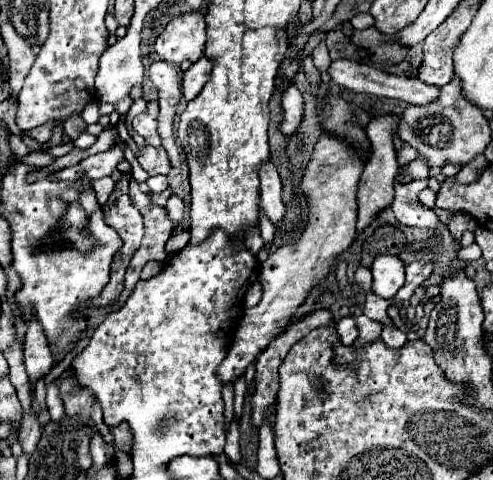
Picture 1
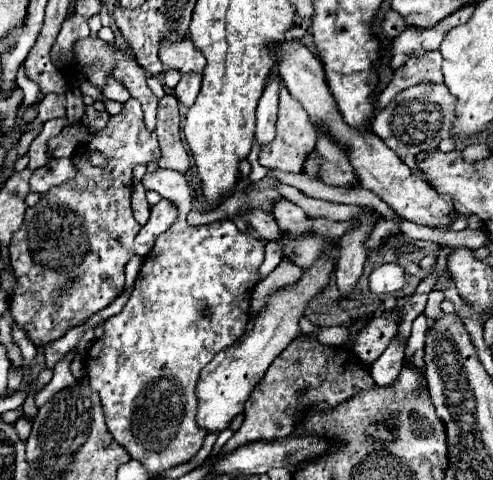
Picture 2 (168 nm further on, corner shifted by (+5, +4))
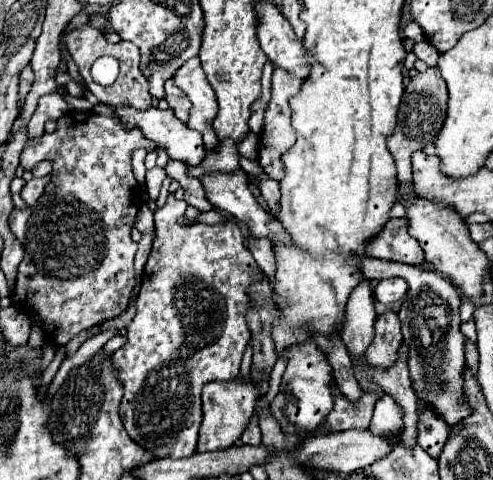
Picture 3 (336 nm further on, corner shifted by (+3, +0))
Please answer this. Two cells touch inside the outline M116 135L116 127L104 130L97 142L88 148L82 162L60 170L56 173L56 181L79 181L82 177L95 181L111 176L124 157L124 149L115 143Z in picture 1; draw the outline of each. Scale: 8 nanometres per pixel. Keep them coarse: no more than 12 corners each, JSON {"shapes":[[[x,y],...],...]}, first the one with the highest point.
{"shapes":[[[116,127],[104,130],[97,142],[88,148],[87,154],[107,151],[114,145]],[[114,143],[103,153],[56,173],[56,181],[95,181],[112,172],[124,149]]]}

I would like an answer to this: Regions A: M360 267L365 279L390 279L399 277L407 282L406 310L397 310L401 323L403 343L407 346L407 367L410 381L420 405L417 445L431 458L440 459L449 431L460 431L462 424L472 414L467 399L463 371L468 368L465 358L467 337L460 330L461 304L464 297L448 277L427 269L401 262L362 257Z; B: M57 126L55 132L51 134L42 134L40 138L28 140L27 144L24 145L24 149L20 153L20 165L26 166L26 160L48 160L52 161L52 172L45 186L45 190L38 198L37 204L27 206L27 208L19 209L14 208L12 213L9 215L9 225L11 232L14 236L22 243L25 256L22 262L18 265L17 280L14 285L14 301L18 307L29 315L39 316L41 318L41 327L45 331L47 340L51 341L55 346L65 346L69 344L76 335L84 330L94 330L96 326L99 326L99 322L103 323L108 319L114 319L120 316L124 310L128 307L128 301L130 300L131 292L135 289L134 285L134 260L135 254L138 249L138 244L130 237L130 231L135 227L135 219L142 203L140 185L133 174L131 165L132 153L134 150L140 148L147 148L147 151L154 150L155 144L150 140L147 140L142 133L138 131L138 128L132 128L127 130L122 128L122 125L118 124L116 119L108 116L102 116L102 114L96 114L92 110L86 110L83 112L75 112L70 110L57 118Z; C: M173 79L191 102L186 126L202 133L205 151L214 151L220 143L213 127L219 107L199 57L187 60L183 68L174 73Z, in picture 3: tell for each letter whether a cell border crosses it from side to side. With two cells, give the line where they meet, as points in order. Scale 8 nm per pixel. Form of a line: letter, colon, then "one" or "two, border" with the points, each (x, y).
A: two, border (420, 404), (427, 405), (450, 429)
B: one
C: one

